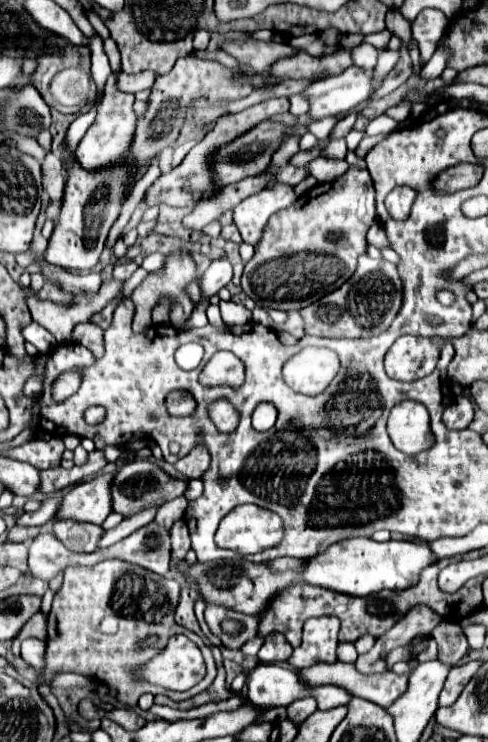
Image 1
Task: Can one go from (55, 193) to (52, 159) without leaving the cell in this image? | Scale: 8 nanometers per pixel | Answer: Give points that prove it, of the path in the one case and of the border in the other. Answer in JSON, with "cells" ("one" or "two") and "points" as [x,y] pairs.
{"cells":"one","points":[[52,176]]}

